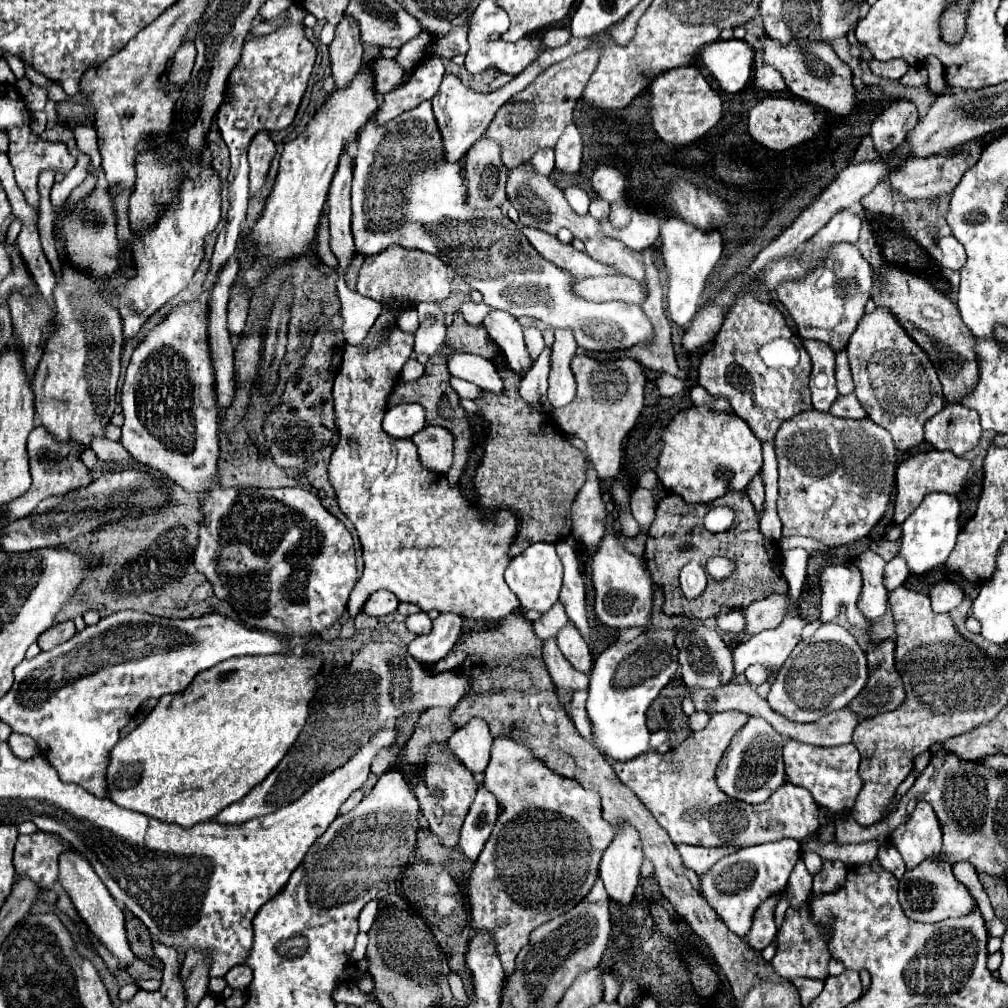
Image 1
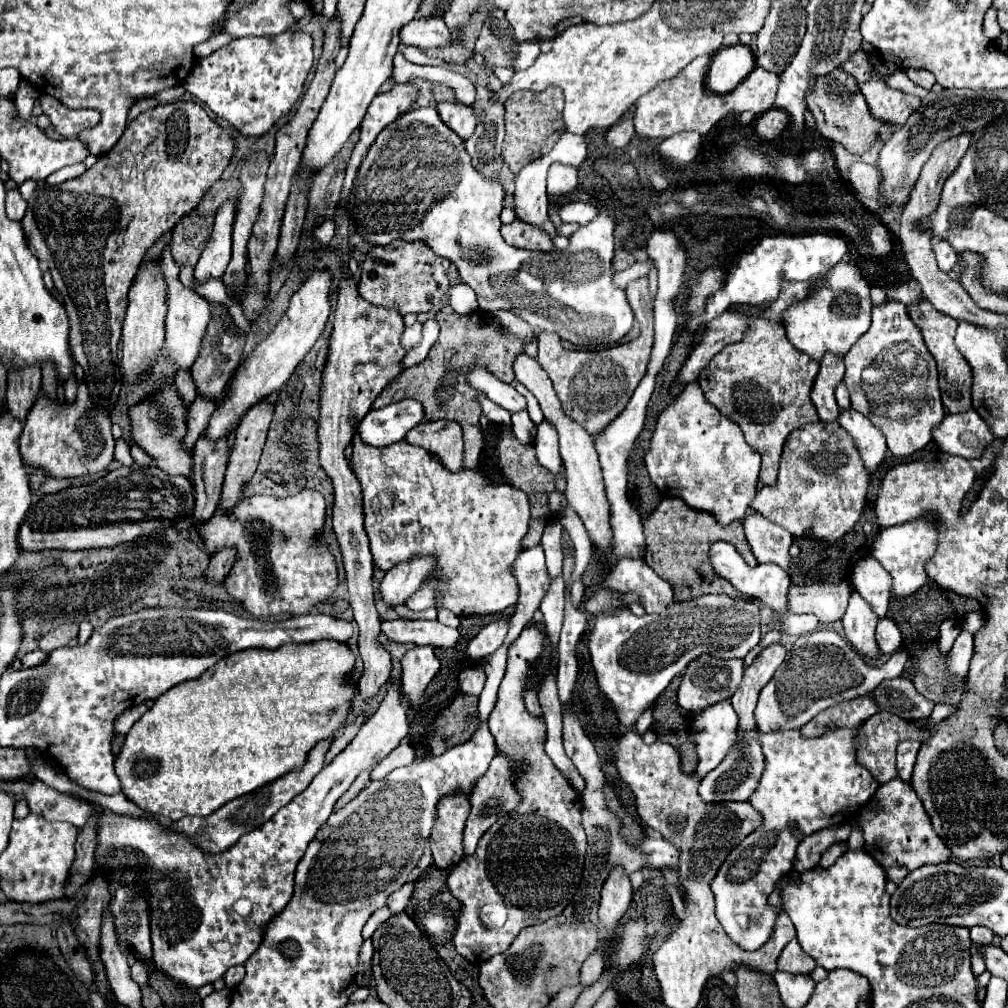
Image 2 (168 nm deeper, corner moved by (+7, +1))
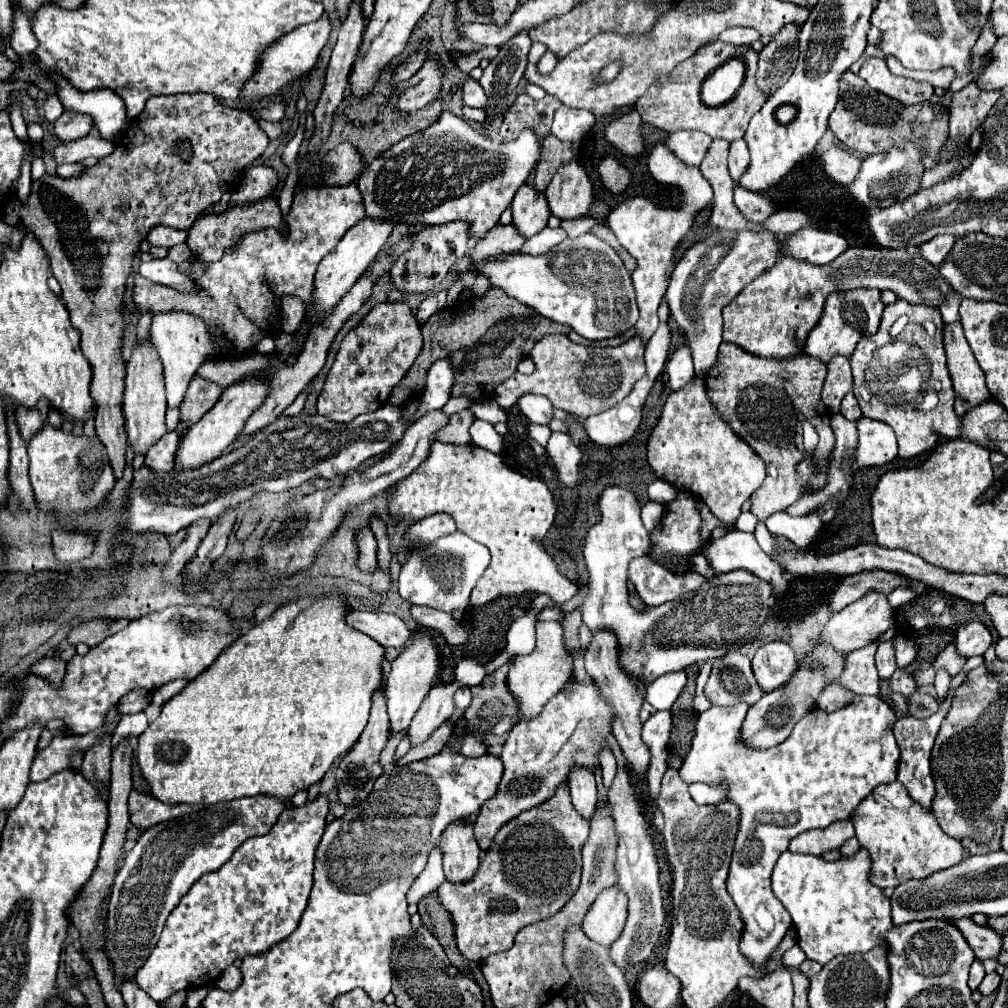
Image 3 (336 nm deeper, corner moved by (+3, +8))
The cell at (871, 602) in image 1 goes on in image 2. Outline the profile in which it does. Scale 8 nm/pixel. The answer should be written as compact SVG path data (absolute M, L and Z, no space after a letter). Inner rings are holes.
M852 595L842 621L844 621L846 639L860 655L870 657L874 661L882 657L882 651L878 649L878 643L874 639L878 619L876 615L872 615L872 611L868 611L868 603L864 603L860 595Z

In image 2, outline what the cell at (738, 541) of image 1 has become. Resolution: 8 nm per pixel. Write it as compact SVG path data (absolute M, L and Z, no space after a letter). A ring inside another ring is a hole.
M674 497L664 499L656 507L656 511L644 521L644 537L648 543L644 561L664 581L676 583L676 591L680 591L680 595L676 595L676 601L690 599L690 597L696 597L702 593L740 595L740 591L736 591L730 583L724 583L724 579L716 579L716 575L712 575L712 569L708 567L708 547L716 541L732 543L744 555L746 563L752 563L752 567L756 567L756 559L746 541L742 521L734 521L730 525L720 525L710 513L690 509L682 499L674 499Z

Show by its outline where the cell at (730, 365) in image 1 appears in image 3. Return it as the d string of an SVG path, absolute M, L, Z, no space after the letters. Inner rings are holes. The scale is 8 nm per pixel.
M722 342L720 344L720 352L716 358L716 364L708 370L706 376L706 388L708 388L708 398L716 404L718 412L724 416L724 420L730 422L730 426L734 428L734 432L744 438L754 450L756 454L766 462L766 480L764 484L752 494L752 512L760 518L766 520L770 514L780 512L784 508L788 508L790 504L794 504L798 500L798 496L804 492L804 488L808 486L810 490L818 490L826 484L824 474L822 476L814 476L810 478L808 484L804 484L804 480L796 478L796 464L806 456L804 450L804 438L802 438L802 426L804 422L812 424L818 432L818 456L820 456L820 464L824 464L834 448L834 434L830 428L830 412L824 406L822 408L822 384L826 378L826 364L808 356L808 354L800 354L800 356L792 356L792 360L764 360L764 356L752 356L748 350L736 346L736 344L728 344Z

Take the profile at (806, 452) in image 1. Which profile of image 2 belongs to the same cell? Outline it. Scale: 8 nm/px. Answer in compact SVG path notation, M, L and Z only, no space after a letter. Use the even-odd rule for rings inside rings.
M824 421L808 423L808 427L794 431L786 439L778 481L774 487L764 487L756 493L752 501L752 509L756 509L768 521L790 531L792 537L814 537L824 541L838 541L862 517L868 483L870 483L870 475L862 467L860 453L856 451L852 439L848 439L844 427L840 427L840 423L824 423Z

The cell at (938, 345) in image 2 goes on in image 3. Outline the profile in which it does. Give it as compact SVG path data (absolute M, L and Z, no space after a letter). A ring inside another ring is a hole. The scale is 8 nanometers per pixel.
M960 322L944 324L944 350L952 386L956 392L954 410L958 416L962 416L974 406L986 402L990 398L990 392L984 382L984 372L980 372L976 358L972 356L972 350L964 340Z

